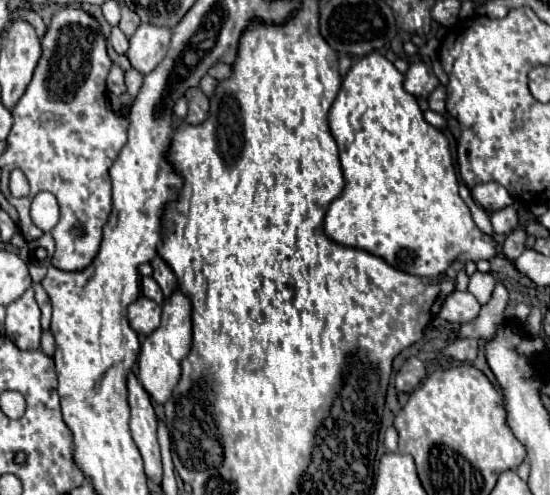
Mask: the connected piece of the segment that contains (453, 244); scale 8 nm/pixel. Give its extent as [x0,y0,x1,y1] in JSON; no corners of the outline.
[325,52,497,278]

